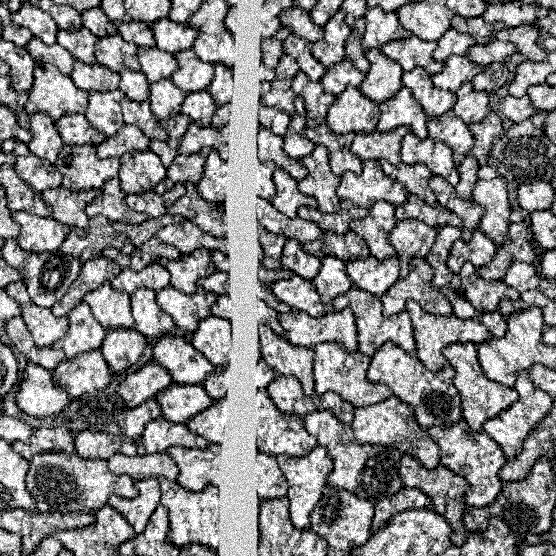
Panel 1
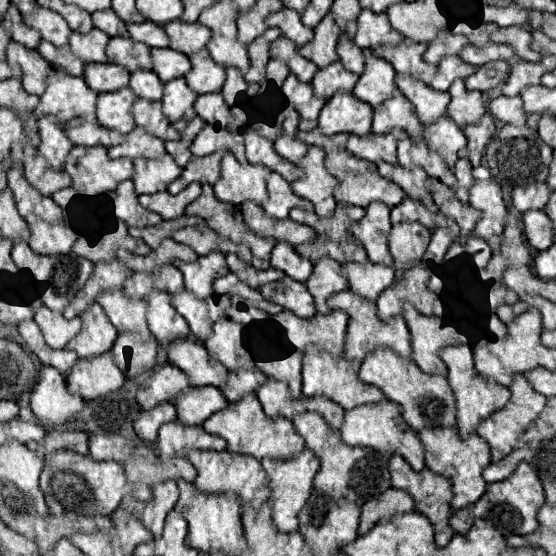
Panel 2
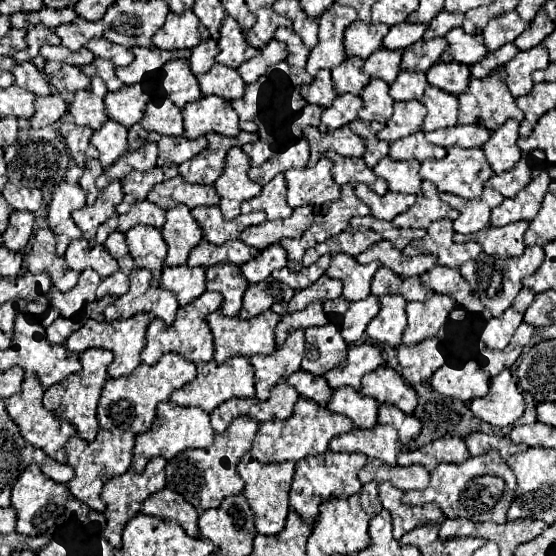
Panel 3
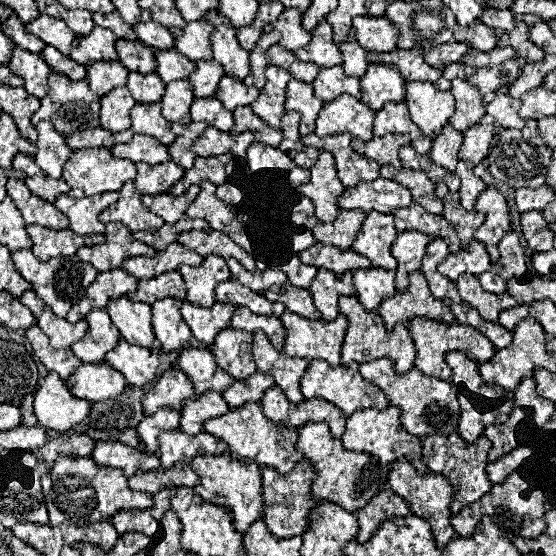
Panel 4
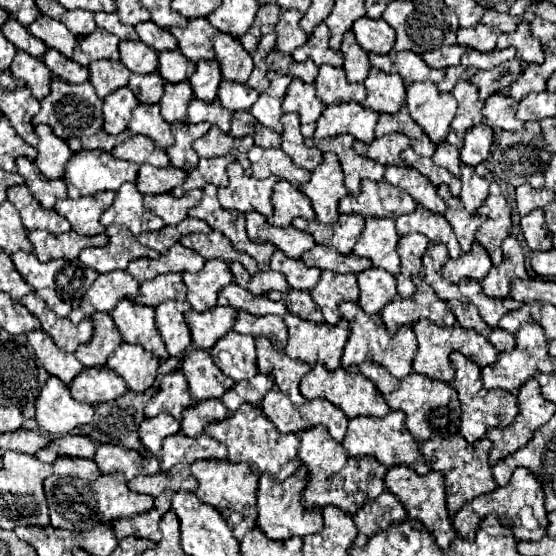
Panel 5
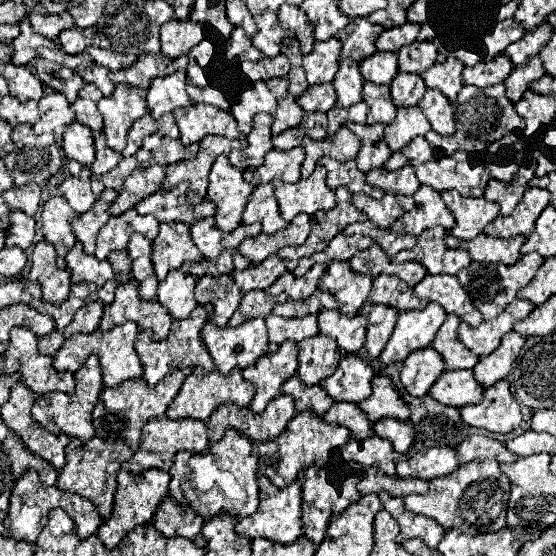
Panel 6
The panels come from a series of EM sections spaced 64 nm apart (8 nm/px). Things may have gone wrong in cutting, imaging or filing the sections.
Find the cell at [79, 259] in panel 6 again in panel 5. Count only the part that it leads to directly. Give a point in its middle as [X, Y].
[476, 265]

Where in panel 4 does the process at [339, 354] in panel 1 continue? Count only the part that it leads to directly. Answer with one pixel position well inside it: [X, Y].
[343, 386]

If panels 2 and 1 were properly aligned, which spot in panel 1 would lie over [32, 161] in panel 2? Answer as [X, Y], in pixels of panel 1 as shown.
[23, 161]

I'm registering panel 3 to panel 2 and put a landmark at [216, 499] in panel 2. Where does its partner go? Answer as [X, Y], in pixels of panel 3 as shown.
[339, 499]

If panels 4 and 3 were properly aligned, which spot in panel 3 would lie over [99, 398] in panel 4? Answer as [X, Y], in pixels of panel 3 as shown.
[456, 398]

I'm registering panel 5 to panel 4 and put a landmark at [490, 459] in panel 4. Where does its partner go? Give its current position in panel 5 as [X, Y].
[490, 459]

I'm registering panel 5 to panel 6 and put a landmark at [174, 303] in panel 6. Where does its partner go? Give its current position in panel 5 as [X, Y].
[381, 303]

